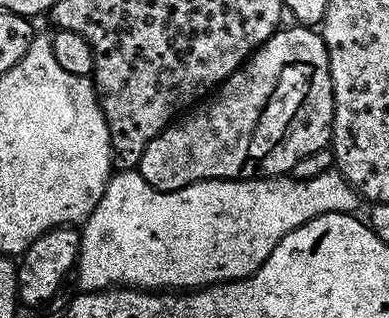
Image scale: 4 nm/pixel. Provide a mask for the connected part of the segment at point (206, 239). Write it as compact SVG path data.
M122 169L111 178L106 187L106 192L102 194L102 200L96 205L96 209L86 220L81 228L82 232L82 252L78 254L76 264L76 276L81 290L86 293L106 293L111 289L133 289L139 293L158 293L163 289L178 289L174 287L190 287L186 289L209 289L227 283L237 283L251 279L260 268L266 264L268 257L284 241L284 237L289 231L295 231L298 227L303 227L311 219L318 219L321 215L328 215L339 210L338 198L342 195L342 187L347 186L347 181L337 170L331 169L318 175L314 179L297 181L293 183L293 178L282 177L277 181L262 181L266 183L246 183L242 179L206 179L203 183L193 183L179 191L157 191L150 182L144 178L137 170Z

